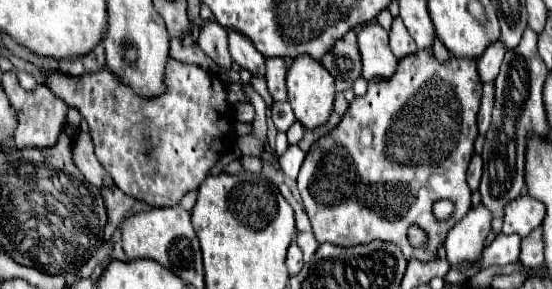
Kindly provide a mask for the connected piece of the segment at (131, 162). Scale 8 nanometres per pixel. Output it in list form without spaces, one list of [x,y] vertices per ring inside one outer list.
[[[169,58],[165,64],[165,92],[151,98],[139,96],[133,92],[133,88],[125,88],[121,78],[107,66],[103,66],[99,72],[85,72],[83,76],[69,76],[53,70],[45,74],[43,86],[47,86],[67,106],[81,112],[89,124],[95,156],[105,172],[113,178],[119,190],[147,204],[149,208],[175,208],[187,192],[197,190],[207,178],[209,170],[227,154],[235,136],[235,108],[231,108],[227,102],[225,84],[201,66],[185,64],[175,58]]]

